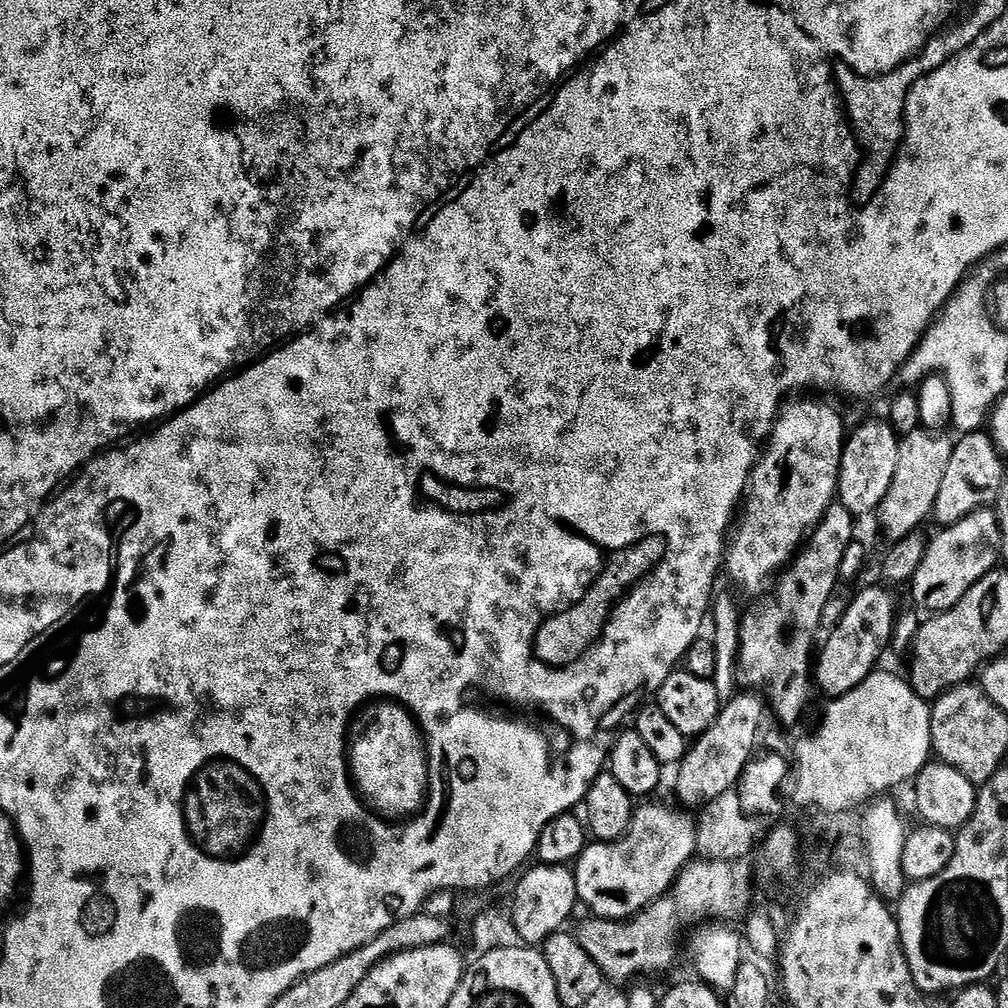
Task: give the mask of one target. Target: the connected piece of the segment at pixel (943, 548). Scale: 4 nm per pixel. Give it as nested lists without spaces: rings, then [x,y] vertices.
[[[969,511],[956,524],[949,524],[924,549],[924,559],[914,572],[916,600],[924,608],[947,610],[964,597],[966,590],[998,564],[1000,527],[995,511]]]

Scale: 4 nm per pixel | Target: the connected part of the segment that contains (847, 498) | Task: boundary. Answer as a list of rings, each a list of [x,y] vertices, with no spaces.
[[[887,419],[868,420],[853,436],[851,433],[847,437],[844,453],[840,459],[839,503],[845,504],[853,514],[875,513],[892,481],[899,445],[898,433]]]

